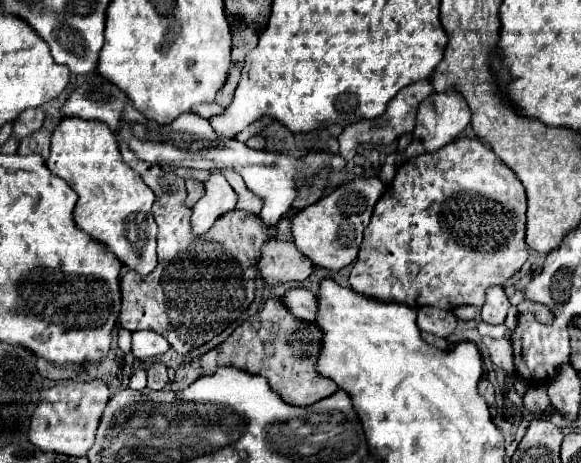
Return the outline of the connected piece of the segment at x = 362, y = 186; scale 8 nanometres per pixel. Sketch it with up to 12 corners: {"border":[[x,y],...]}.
{"border":[[378,177],[344,181],[292,215],[296,247],[340,271],[362,243]]}

